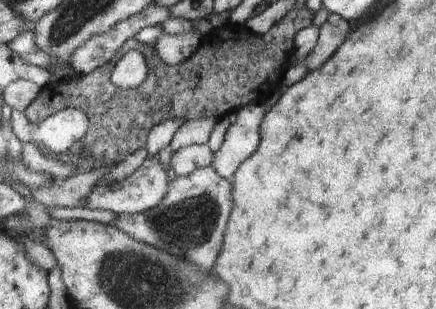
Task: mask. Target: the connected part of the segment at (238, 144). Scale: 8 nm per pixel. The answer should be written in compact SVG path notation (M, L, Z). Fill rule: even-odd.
M251 103L236 112L237 122L231 125L223 146L214 152L212 167L232 181L239 167L257 152L261 144L261 127L267 114L266 105Z

